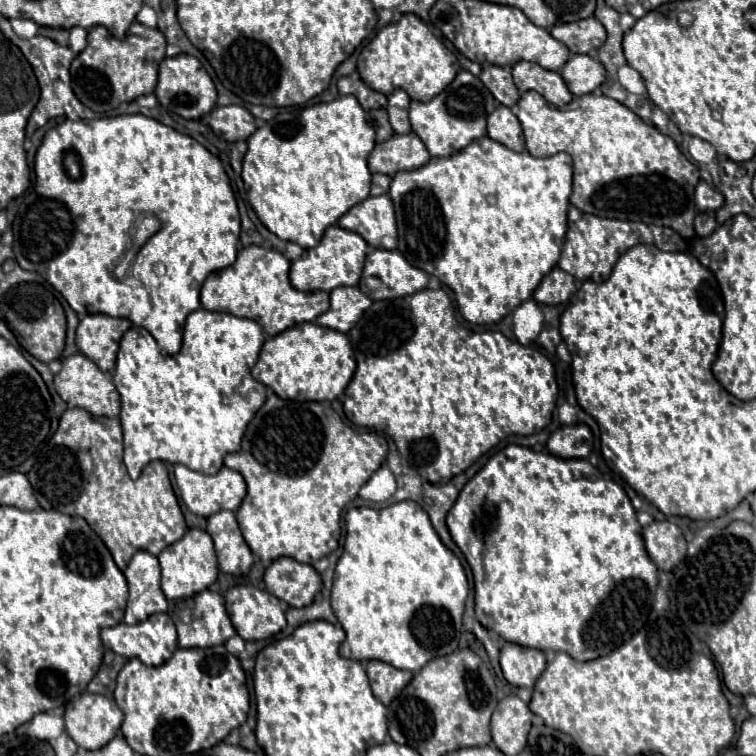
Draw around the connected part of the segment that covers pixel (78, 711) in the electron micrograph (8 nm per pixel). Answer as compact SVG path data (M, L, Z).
M83 694L65 710L67 734L85 750L103 748L121 728L123 712L101 694Z

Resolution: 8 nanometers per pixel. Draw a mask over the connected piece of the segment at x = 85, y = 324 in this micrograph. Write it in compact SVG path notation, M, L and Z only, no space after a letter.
M89 314L79 322L77 348L91 358L103 372L115 368L115 358L123 334L131 328L125 318L111 318L107 314Z

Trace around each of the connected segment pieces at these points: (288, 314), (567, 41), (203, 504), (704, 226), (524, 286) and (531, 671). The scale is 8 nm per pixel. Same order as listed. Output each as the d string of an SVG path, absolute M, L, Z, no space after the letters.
M247 246L237 254L235 264L207 276L201 286L203 308L251 318L265 330L267 336L277 336L295 324L313 322L319 314L329 310L329 294L295 290L289 284L289 266L291 262L277 250Z
M593 16L579 22L557 24L551 28L551 36L563 42L575 54L587 54L589 50L599 48L607 38L603 24Z
M177 464L175 466L175 482L177 482L177 488L181 492L181 498L185 502L185 506L197 514L197 516L211 516L219 510L237 510L247 494L247 486L245 486L245 480L243 476L237 472L237 470L231 470L231 468L221 468L217 474L213 476L205 476L201 472L195 472L183 464Z
M701 212L701 214L695 216L695 232L697 232L697 236L709 236L715 230L715 226L717 226L717 222L715 222L713 214Z
M483 136L449 158L431 158L425 166L399 172L393 178L389 196L397 214L397 250L407 262L437 276L455 292L465 320L471 324L497 324L521 302L529 300L541 278L559 262L567 232L571 178L573 164L565 152L535 158L529 152L513 152Z
M507 642L501 648L501 668L509 684L533 688L539 674L545 670L545 654L535 648L525 648Z

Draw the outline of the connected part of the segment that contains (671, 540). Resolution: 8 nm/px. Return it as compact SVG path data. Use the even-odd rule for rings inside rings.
M663 520L663 522L653 522L643 528L643 540L647 546L647 552L651 560L657 564L659 570L673 570L687 554L687 542L683 538L683 532Z

